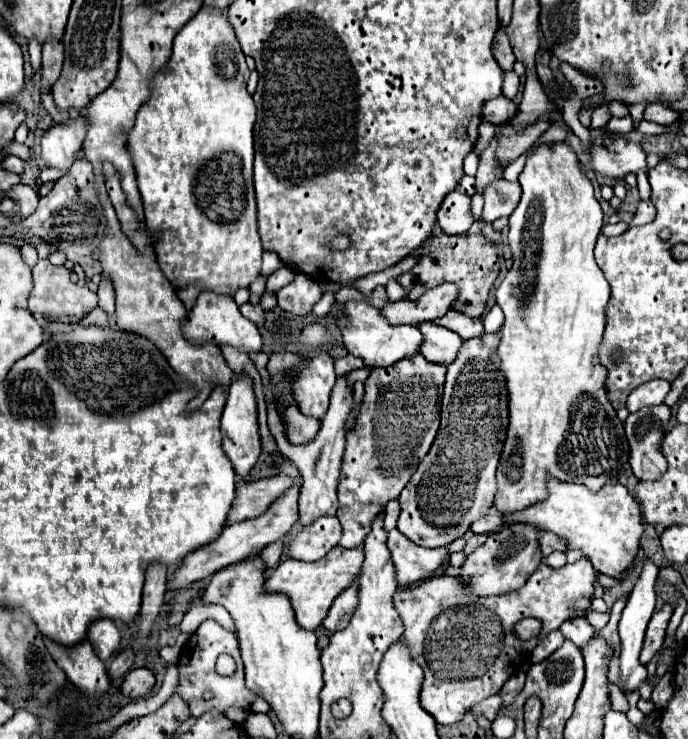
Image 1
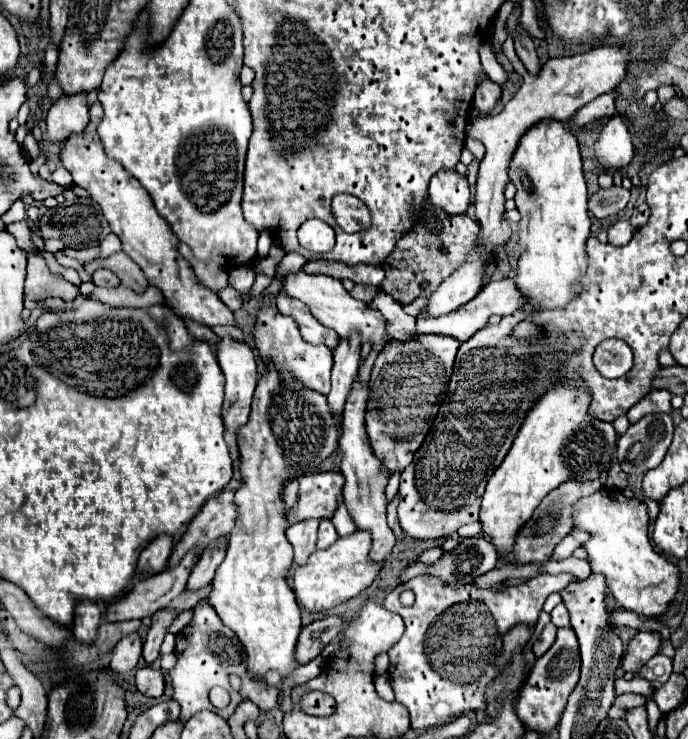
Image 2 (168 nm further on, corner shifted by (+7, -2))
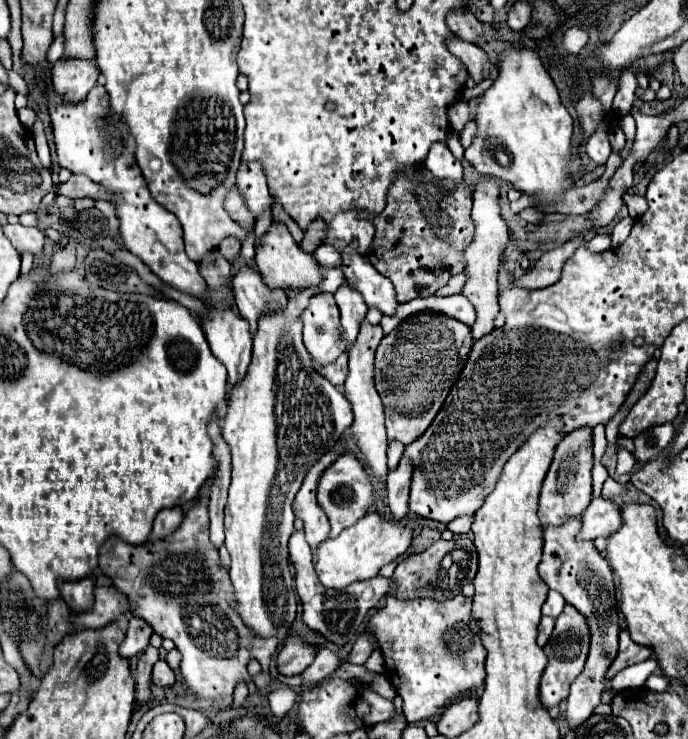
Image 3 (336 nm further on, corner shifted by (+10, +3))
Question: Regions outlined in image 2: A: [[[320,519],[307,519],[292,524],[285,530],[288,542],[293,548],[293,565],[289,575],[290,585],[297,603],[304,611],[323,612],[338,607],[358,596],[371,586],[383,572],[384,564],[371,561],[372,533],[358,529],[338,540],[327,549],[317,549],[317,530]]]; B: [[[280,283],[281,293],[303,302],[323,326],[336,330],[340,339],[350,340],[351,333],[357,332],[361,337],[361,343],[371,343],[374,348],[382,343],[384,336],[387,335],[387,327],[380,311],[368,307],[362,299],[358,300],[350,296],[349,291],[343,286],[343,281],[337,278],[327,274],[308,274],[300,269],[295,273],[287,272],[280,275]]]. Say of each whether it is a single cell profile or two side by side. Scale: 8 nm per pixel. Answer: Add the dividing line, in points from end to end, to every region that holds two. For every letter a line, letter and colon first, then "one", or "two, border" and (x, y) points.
A: two, border (316, 548), (303, 565), (294, 566)
B: one

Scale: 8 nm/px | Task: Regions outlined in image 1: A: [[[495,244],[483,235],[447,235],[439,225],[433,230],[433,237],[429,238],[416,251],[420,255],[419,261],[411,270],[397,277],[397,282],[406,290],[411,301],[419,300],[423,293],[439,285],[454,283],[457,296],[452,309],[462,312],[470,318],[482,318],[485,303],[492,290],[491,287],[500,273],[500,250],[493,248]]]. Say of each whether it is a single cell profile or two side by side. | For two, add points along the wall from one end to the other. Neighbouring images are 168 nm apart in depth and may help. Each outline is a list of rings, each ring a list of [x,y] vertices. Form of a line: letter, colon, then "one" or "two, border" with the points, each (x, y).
A: one

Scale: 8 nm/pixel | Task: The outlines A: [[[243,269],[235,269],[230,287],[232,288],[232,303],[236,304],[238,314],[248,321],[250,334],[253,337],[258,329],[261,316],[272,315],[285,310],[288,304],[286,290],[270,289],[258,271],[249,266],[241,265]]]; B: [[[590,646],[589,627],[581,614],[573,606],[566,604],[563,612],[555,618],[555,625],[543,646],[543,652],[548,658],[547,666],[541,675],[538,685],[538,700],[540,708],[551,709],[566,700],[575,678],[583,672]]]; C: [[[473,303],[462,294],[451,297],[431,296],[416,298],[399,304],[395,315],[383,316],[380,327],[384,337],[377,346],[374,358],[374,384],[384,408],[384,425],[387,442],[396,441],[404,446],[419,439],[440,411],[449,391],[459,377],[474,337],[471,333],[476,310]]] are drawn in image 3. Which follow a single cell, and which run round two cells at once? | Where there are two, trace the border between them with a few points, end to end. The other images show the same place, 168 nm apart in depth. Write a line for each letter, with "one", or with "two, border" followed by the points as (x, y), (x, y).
A: one
B: one
C: two, border (469, 328), (450, 316), (422, 311), (409, 316), (384, 335)

